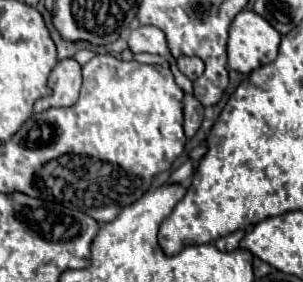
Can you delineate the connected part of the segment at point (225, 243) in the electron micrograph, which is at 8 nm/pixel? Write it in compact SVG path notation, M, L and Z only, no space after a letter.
M236 231L236 233L228 235L228 237L218 239L214 245L216 245L220 251L234 251L234 249L238 249L238 243L242 241L242 237L244 237L244 231Z

